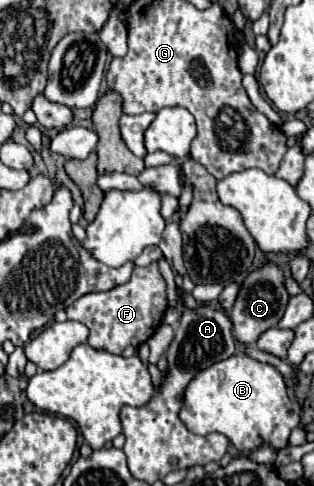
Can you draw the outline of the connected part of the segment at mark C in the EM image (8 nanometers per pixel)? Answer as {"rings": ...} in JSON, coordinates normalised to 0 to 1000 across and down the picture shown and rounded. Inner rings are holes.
{"rings":[[[850,541],[825,558],[799,562],[768,582],[768,599],[742,632],[742,681],[748,681],[755,702],[774,710],[812,706],[850,677],[876,673],[895,660],[914,619],[920,619],[920,603],[908,599],[908,586],[901,586],[901,558],[882,545]]]}

